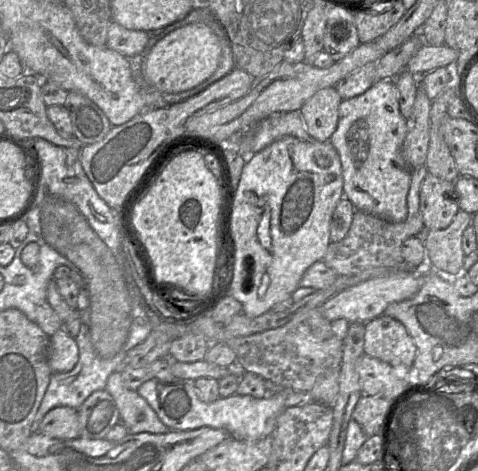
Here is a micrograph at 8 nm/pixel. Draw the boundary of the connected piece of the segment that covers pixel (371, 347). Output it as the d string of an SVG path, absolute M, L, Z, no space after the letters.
M381 315L365 324L364 354L394 367L412 367L416 345L398 320Z

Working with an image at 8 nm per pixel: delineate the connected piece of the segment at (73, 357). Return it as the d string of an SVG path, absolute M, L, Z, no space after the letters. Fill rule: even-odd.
M61 327L50 337L49 367L53 373L71 371L79 359L75 338L71 338Z

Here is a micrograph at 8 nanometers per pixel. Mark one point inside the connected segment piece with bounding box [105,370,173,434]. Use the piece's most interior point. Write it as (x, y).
(137, 416)

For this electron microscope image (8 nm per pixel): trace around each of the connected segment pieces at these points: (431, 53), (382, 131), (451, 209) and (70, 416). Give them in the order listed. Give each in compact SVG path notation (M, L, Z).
M423 44L410 59L406 70L415 76L422 76L439 67L450 67L453 70L457 58L457 51L445 44L440 46Z
M395 78L374 83L363 94L341 101L336 131L330 142L337 150L343 175L343 192L356 210L400 223L408 215L407 195L414 168L402 156L407 134L400 112Z
M427 173L420 188L420 212L425 230L442 230L452 223L460 210L454 189L455 182Z
M62 406L51 409L42 419L39 432L55 439L71 440L80 437L80 422L76 409Z

